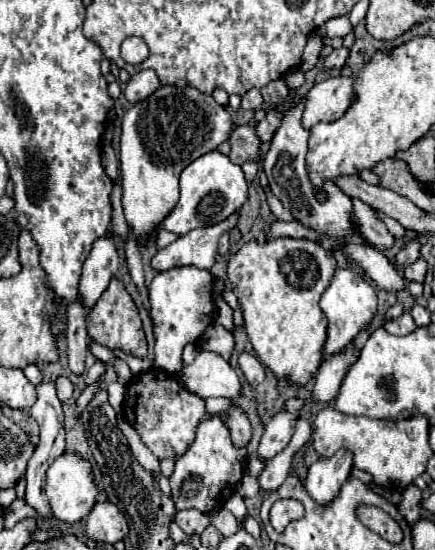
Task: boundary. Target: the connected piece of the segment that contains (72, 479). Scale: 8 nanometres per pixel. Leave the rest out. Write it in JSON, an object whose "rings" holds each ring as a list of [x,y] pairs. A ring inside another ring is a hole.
{"rings":[[[66,449],[48,469],[46,495],[48,495],[50,507],[52,507],[52,513],[56,519],[60,519],[64,523],[82,521],[92,511],[92,507],[96,505],[96,499],[98,499],[98,485],[94,481],[90,461],[84,459],[80,453]]]}

